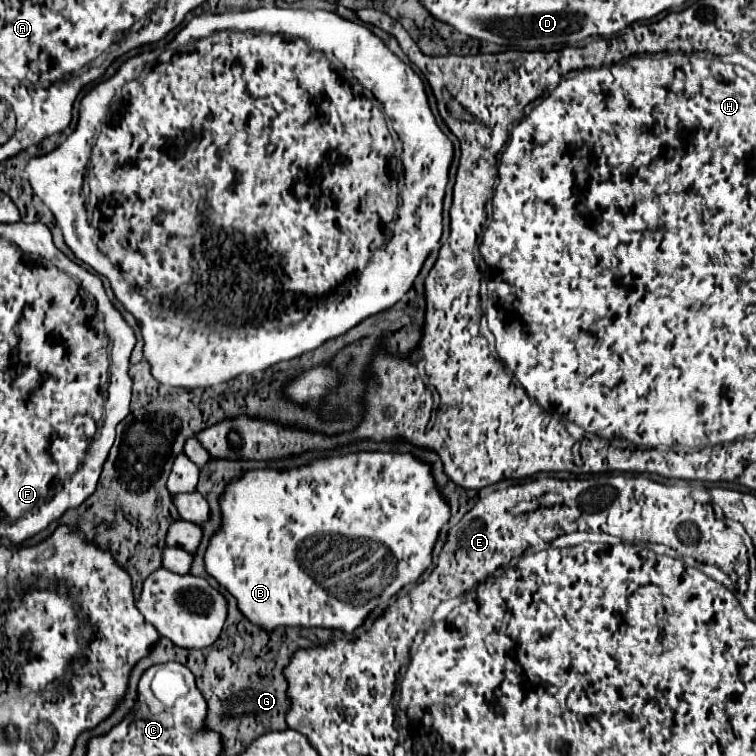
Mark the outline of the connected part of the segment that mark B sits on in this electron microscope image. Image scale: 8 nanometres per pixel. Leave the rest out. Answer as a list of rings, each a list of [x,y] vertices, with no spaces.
[[[349,452],[349,454],[331,454],[325,458],[315,458],[307,466],[299,468],[259,468],[259,470],[247,470],[245,474],[233,478],[231,484],[227,484],[225,492],[219,496],[219,508],[221,508],[221,526],[213,536],[209,538],[209,546],[205,550],[203,562],[209,576],[213,576],[219,586],[223,586],[235,600],[239,612],[255,626],[259,626],[265,632],[273,632],[279,626],[299,626],[299,628],[329,628],[329,630],[341,630],[345,634],[353,634],[357,628],[361,628],[367,620],[367,616],[385,600],[395,596],[405,584],[415,584],[417,578],[431,566],[433,560],[433,548],[439,538],[441,528],[451,518],[451,506],[449,500],[439,490],[435,478],[433,478],[433,466],[419,460],[411,452]]]

